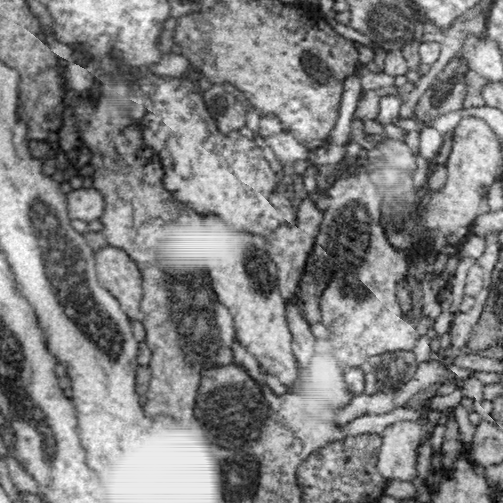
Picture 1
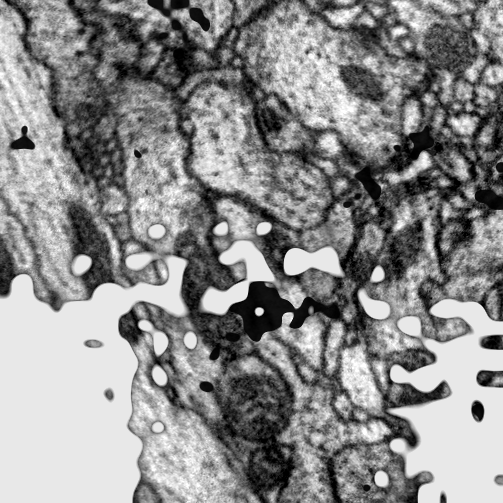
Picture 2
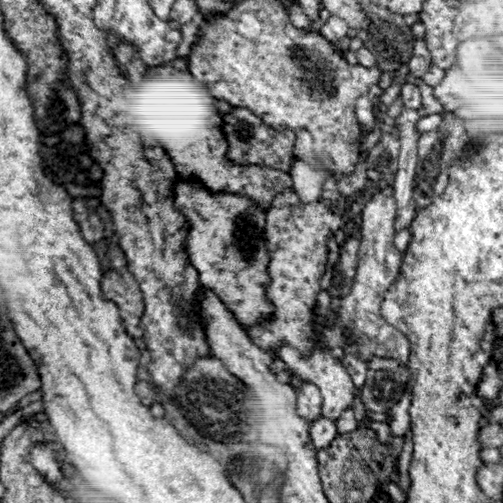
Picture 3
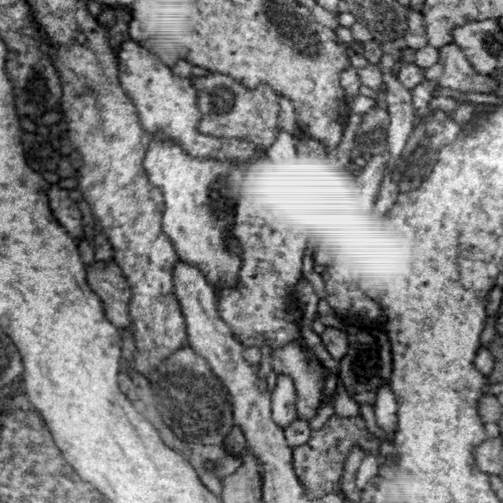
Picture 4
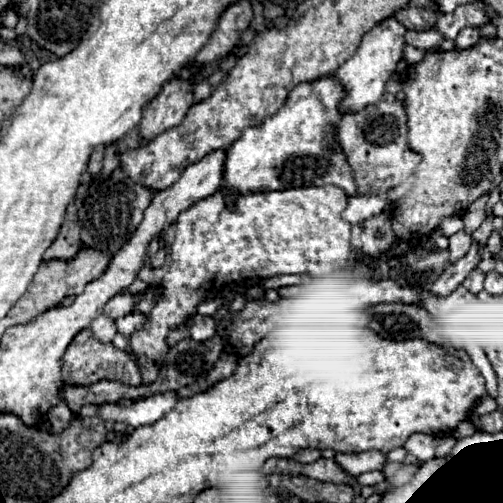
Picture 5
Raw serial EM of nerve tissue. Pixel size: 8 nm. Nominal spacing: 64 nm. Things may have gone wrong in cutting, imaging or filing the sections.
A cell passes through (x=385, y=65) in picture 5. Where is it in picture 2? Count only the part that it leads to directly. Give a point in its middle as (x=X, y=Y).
(x=229, y=155)

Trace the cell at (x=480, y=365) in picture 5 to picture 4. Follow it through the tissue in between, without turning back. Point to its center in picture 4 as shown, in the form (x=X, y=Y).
(x=448, y=105)

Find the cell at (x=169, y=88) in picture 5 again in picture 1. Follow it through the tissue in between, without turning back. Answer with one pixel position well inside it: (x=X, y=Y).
(x=119, y=273)

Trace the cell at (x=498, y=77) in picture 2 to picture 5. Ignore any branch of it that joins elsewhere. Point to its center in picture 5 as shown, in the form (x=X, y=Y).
(x=494, y=284)

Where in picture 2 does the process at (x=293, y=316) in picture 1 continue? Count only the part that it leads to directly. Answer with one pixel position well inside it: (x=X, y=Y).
(x=336, y=333)

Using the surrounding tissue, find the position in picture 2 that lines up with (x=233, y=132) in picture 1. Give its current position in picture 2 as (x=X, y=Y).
(x=286, y=149)

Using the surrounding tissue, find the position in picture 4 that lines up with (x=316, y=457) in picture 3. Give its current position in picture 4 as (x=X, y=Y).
(x=293, y=453)

